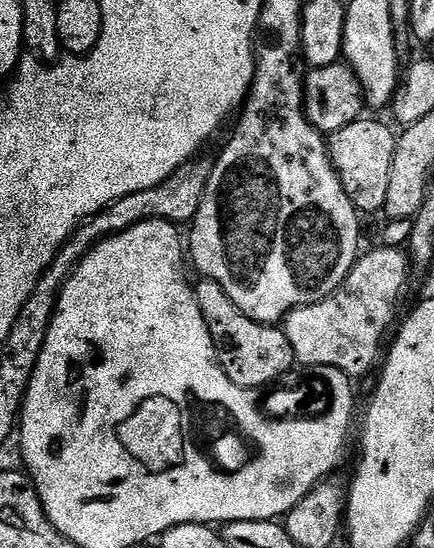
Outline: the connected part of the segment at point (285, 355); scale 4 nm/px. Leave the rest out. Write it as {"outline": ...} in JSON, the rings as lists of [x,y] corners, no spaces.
{"outline":[[[204,278],[200,283],[195,283],[198,308],[202,312],[202,320],[206,320],[210,336],[214,340],[214,349],[220,361],[220,367],[234,385],[244,390],[258,390],[271,387],[271,382],[279,383],[289,370],[297,365],[294,350],[290,348],[290,342],[286,340],[283,329],[276,324],[265,324],[250,320],[222,292],[214,280]]]}

